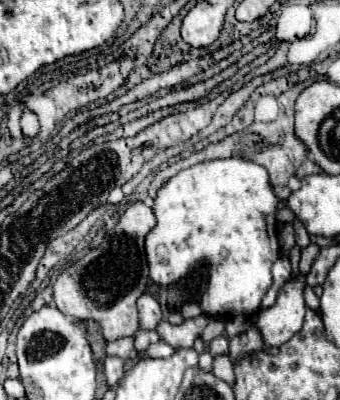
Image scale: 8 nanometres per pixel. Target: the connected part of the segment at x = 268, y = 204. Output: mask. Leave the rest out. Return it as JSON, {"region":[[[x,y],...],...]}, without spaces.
{"region":[[[225,158],[195,164],[169,178],[157,192],[153,212],[157,226],[145,238],[145,254],[149,264],[149,278],[155,284],[169,286],[183,278],[199,260],[209,258],[209,286],[205,300],[201,300],[207,316],[233,318],[239,314],[253,316],[261,298],[273,284],[271,266],[279,258],[279,240],[275,230],[275,208],[279,198],[273,194],[267,170],[251,160]]]}

